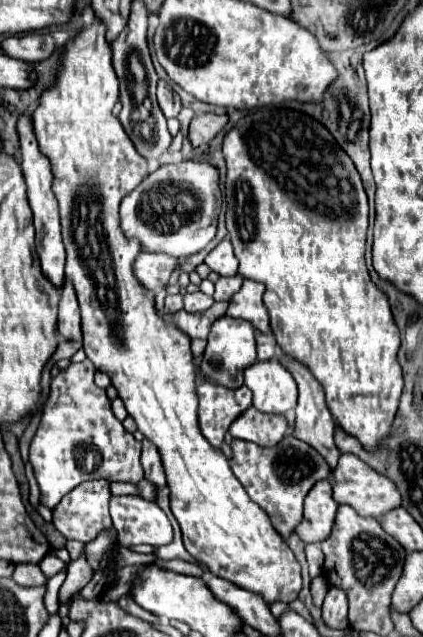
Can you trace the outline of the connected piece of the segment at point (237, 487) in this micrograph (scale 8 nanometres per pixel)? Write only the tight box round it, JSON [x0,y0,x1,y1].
[33,18,301,602]

